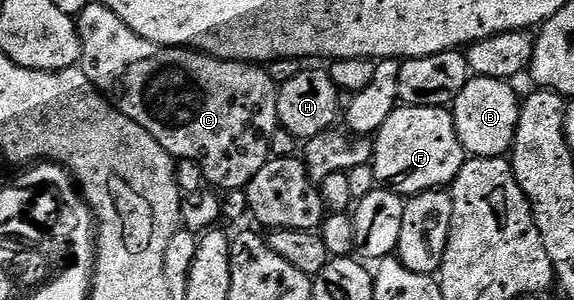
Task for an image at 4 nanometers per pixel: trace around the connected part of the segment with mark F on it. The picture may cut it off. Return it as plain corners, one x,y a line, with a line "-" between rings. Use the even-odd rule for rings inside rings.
398,105
383,120
383,128
377,130
372,143
371,165
378,183
402,196
448,187
467,157
455,132
453,115
443,106

